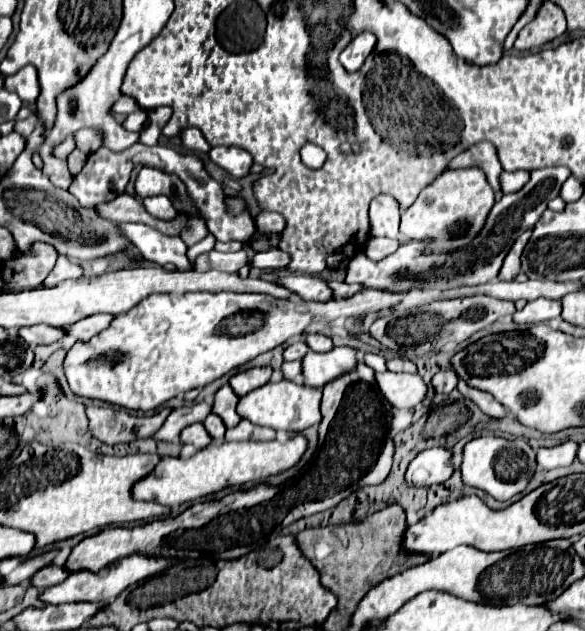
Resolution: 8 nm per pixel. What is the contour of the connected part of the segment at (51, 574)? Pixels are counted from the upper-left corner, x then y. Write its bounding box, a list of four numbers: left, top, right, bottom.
[31,566,67,590]

